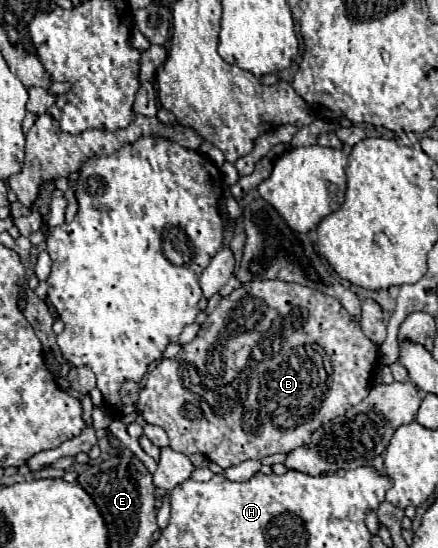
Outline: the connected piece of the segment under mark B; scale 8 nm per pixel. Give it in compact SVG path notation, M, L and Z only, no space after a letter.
M253 280L253 282L241 284L229 296L221 298L221 304L201 324L201 330L197 332L195 340L185 344L175 358L159 362L159 366L147 376L145 386L139 392L137 410L147 420L147 424L161 426L167 432L173 450L183 452L187 456L203 454L207 460L215 462L217 466L229 468L229 466L237 466L245 460L261 460L261 458L277 454L277 452L289 454L295 448L299 448L303 444L309 444L311 434L321 424L345 414L349 408L353 408L355 404L359 404L367 396L377 360L379 360L377 346L361 332L361 326L355 320L349 318L345 308L339 306L339 300L335 300L335 298L331 298L331 296L319 292L319 290L303 288L301 284L287 284L287 282L281 282L281 280Z

